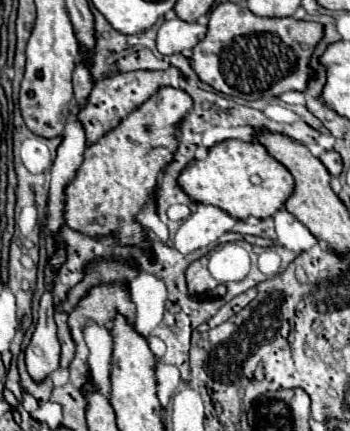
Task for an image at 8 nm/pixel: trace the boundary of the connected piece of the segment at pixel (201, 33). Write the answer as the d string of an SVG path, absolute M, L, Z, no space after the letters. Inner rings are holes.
M181 19L165 21L157 33L157 49L161 55L181 53L185 49L193 49L201 37L205 37L207 27L201 23L187 23Z

